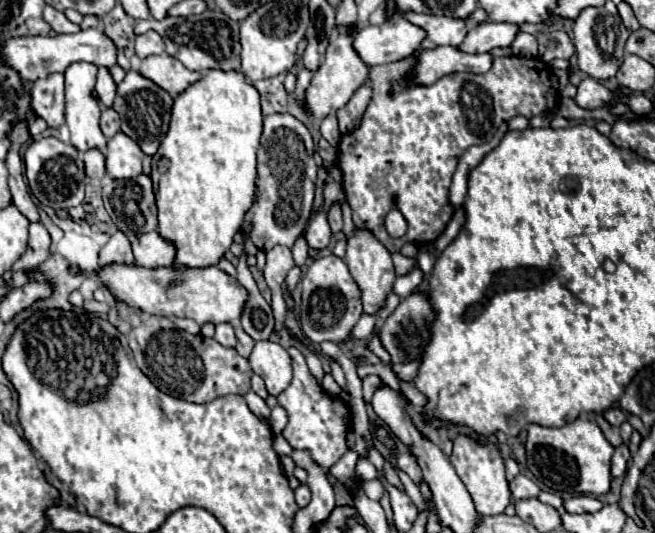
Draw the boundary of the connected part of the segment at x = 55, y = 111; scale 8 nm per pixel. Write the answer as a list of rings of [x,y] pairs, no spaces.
[[[54,75],[34,83],[32,107],[48,127],[60,129],[64,125],[64,77]]]

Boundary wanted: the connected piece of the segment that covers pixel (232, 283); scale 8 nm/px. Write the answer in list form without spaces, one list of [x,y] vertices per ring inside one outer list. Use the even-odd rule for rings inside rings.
[[[112,263],[90,271],[90,275],[94,275],[100,285],[106,287],[118,301],[124,301],[134,309],[162,317],[190,317],[200,325],[208,321],[214,325],[236,321],[244,309],[244,301],[248,295],[236,279],[232,279],[214,265],[204,269],[192,269],[182,265],[144,269],[140,265]]]

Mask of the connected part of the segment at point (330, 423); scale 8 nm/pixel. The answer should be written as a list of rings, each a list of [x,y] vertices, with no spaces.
[[[288,347],[288,355],[292,359],[294,377],[290,387],[278,395],[278,405],[288,413],[288,425],[282,435],[294,449],[308,451],[312,461],[322,469],[332,467],[348,451],[346,435],[350,431],[352,411],[340,397],[332,397],[322,389],[318,379],[310,373],[304,355],[296,347]]]

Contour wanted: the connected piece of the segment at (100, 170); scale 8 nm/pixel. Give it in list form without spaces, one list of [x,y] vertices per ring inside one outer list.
[[[90,149],[84,153],[84,165],[86,165],[86,175],[104,179],[106,177],[106,163],[104,163],[104,153],[98,149]]]

